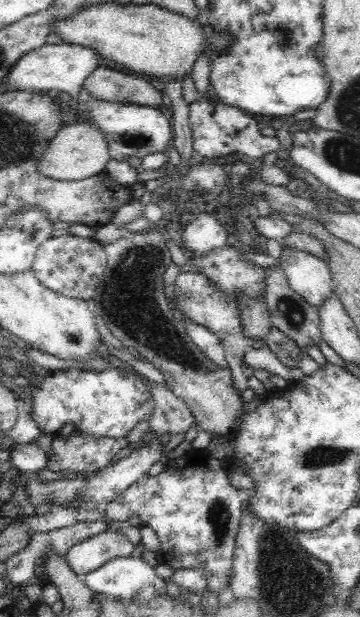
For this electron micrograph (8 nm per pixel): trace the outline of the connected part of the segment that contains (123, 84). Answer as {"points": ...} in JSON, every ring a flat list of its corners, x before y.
{"points":[[103,65,95,67,95,70,83,80,81,88,88,98,93,97,98,101,135,103,156,109,167,102,165,95,139,76,118,72]]}

